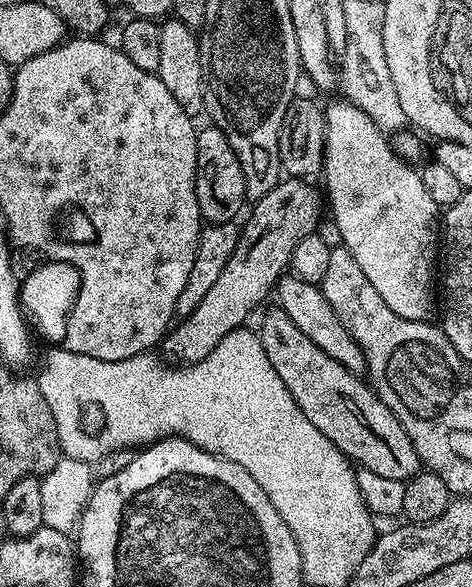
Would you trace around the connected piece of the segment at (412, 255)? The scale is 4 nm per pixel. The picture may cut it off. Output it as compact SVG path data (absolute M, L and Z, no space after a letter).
M345 98L337 99L332 101L330 105L325 105L324 108L326 141L324 142L324 162L322 163L321 175L323 177L326 176L326 192L324 188L324 196L328 201L329 215L336 222L336 226L340 226L342 247L350 251L352 258L356 258L356 262L360 265L360 270L364 270L364 275L368 278L368 282L372 282L372 286L379 292L380 298L384 298L384 303L391 310L396 310L396 314L400 314L400 318L429 321L431 319L430 311L433 308L435 311L436 308L436 300L434 304L434 284L436 288L436 276L434 280L434 255L437 252L439 255L440 252L440 209L438 204L432 202L432 197L427 194L424 182L422 181L421 171L395 155L387 133L378 129L376 124L362 110L358 109L356 105L350 104Z

